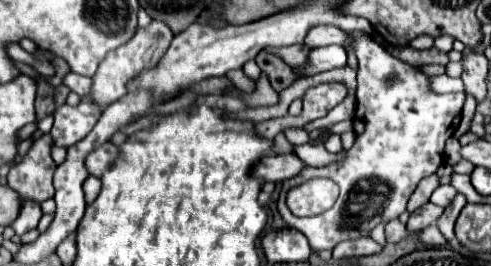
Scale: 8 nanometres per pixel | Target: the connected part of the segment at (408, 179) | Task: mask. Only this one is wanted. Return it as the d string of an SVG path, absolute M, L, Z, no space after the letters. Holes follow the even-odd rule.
M346 32L348 34L348 46L354 50L358 58L358 90L356 90L356 116L354 116L354 132L356 132L356 142L348 150L346 158L338 164L330 164L324 168L312 168L306 166L298 176L284 180L282 192L278 198L278 210L284 218L284 222L290 228L300 230L310 246L314 250L332 250L338 242L342 240L354 240L360 236L368 236L372 228L382 222L382 220L394 220L406 210L406 202L418 182L424 176L430 176L436 172L436 168L444 162L444 142L456 132L460 124L460 114L462 114L462 104L464 104L464 94L434 94L428 88L428 78L416 70L416 66L410 66L392 54L388 54L378 42L368 32ZM312 178L330 178L340 186L340 198L332 206L332 210L326 210L324 214L310 216L310 218L296 218L290 208L286 206L286 194L294 186L304 184L306 180Z

